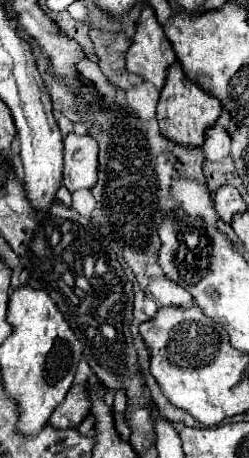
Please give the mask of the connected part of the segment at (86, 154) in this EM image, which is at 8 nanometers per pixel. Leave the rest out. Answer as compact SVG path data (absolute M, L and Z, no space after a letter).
M89 134L65 136L63 184L69 192L93 188L97 182L97 140Z

